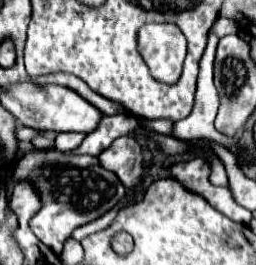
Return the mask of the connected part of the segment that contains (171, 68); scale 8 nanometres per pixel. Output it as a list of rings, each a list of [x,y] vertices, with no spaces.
[[[150,23],[138,31],[138,53],[162,83],[176,83],[186,57],[186,37],[172,23]]]

